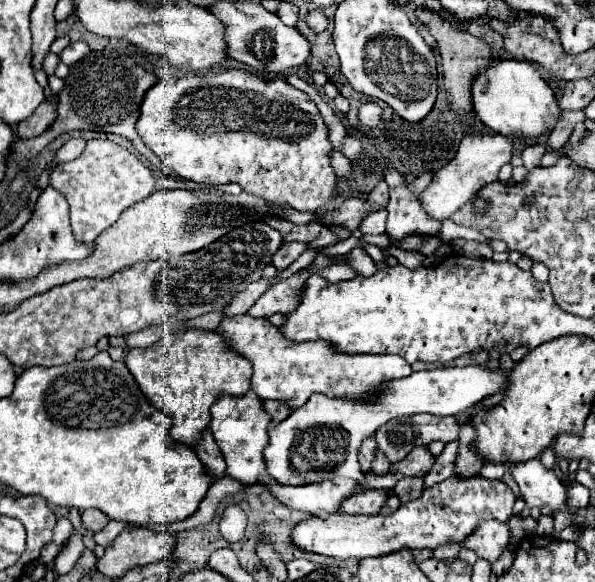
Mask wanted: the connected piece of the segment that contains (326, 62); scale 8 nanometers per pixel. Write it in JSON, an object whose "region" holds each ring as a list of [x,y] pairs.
{"region":[[[299,21],[297,29],[313,43],[313,55],[307,60],[308,73],[320,71],[329,79],[339,75],[340,60],[333,45],[333,31],[315,33],[303,21]]]}

